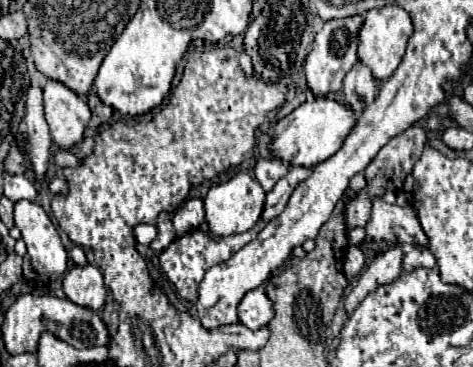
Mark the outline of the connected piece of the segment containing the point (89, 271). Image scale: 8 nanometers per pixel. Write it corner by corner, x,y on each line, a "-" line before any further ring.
87,263
83,267
71,267
63,277
63,291
67,299
87,309
101,309
107,299
107,287
99,267

